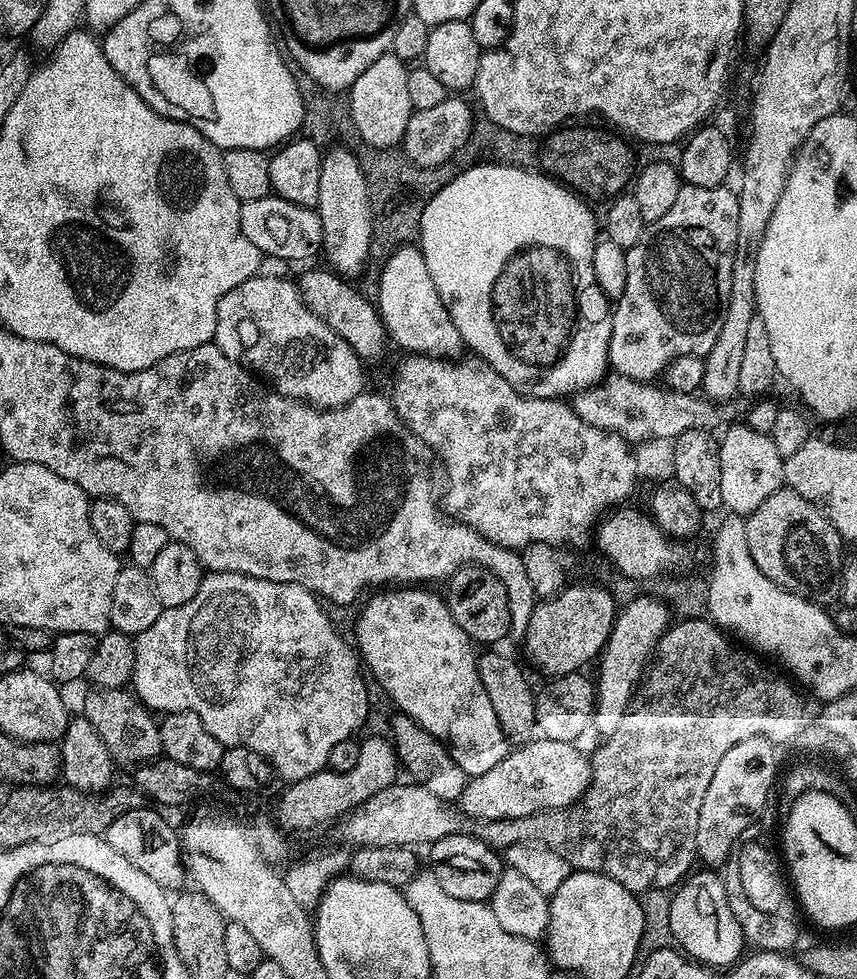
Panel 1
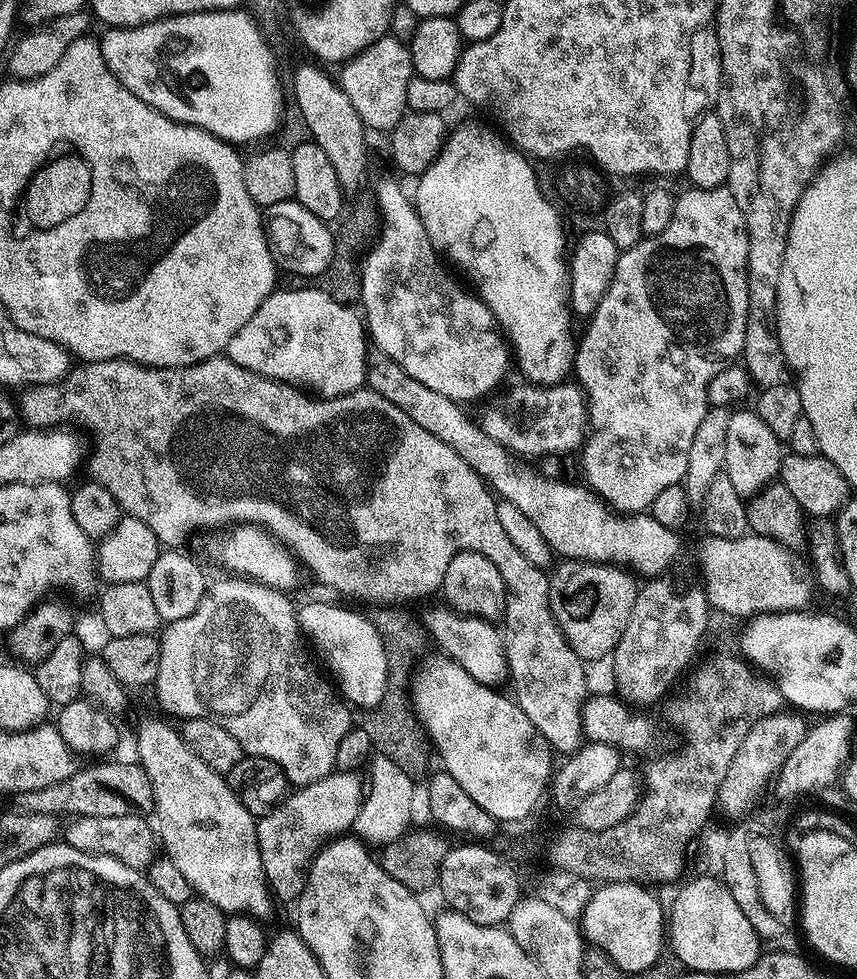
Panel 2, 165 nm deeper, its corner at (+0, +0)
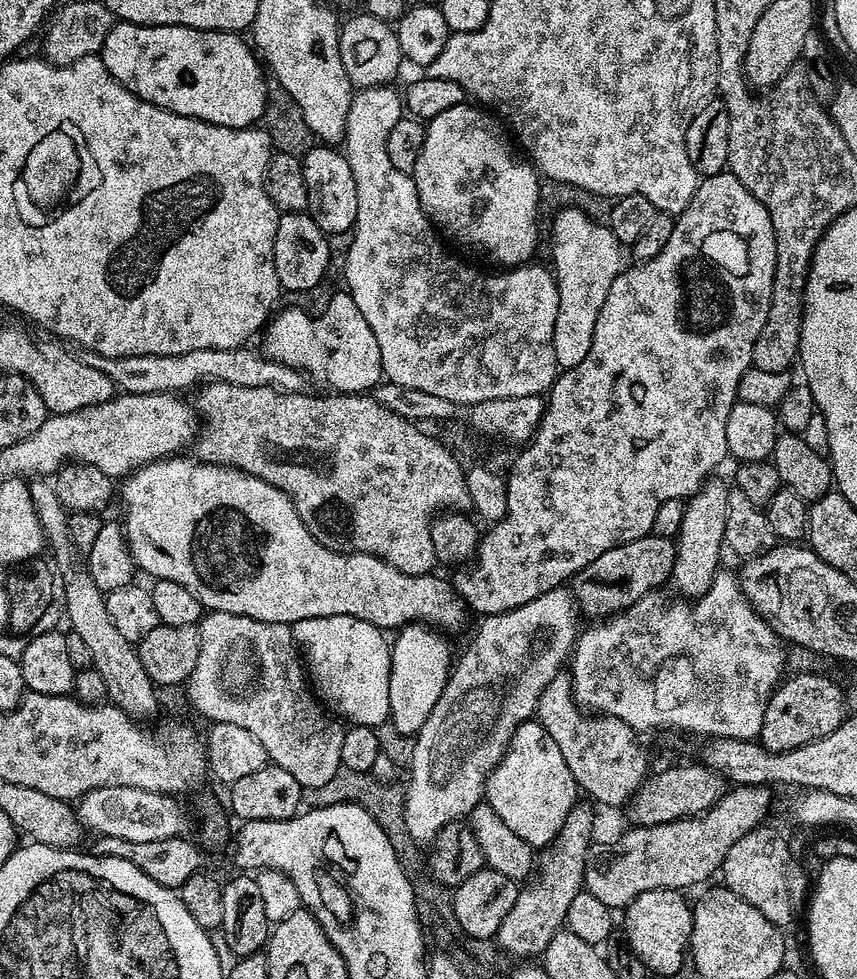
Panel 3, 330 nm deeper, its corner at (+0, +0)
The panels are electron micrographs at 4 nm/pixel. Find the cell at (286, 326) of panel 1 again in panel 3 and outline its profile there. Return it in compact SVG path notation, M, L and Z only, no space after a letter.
M343 294L344 296L336 296L324 308L324 313L321 316L307 316L300 308L288 308L285 312L277 311L275 315L269 319L266 327L263 329L262 337L264 336L264 348L262 347L263 355L274 362L282 362L291 368L299 368L301 372L312 376L320 384L325 384L325 389L331 390L336 394L368 394L375 389L376 385L381 383L384 376L384 367L382 366L382 354L378 350L378 338L374 338L374 330L370 330L370 322L366 322L366 318L362 318L362 310L358 310L358 306L353 302L351 295Z

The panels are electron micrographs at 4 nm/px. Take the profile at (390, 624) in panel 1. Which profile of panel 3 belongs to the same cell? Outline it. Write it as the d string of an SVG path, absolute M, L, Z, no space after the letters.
M523 720L514 730L500 765L488 775L486 803L533 849L543 848L562 830L566 814L578 803L576 779L562 758L562 750L558 750L558 742L546 734L539 720Z

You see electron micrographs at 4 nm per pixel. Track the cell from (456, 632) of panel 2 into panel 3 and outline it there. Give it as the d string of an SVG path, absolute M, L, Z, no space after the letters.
M176 454L171 458L153 460L151 464L136 469L123 481L124 489L121 492L119 489L118 492L118 500L124 503L122 527L124 536L128 539L128 549L132 555L132 561L136 563L136 567L141 573L145 572L146 575L152 576L153 581L169 580L178 582L180 586L186 586L186 590L190 590L190 594L194 594L194 598L198 598L200 605L208 612L238 614L246 618L254 618L258 622L274 622L290 626L294 622L302 622L306 618L353 616L362 622L370 622L381 630L389 630L388 628L399 630L413 622L423 622L436 630L463 626L466 605L463 598L457 594L456 585L451 579L443 580L442 577L436 576L437 574L432 572L411 576L365 552L335 552L324 548L322 542L318 542L318 538L314 538L314 534L310 534L310 530L306 530L302 518L298 518L298 514L294 510L292 499L282 490L262 482L262 478L254 478L250 474L239 472L236 468L223 468L220 464L205 464L192 458L183 460L182 457L183 455Z

